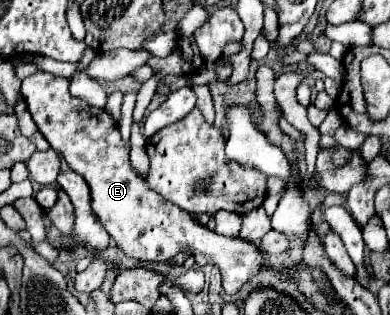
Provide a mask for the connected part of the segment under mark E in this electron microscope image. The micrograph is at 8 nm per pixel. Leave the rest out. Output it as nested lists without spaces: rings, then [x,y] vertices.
[[[38,72],[22,80],[22,96],[28,102],[28,110],[38,126],[38,130],[44,134],[44,138],[50,142],[50,146],[64,156],[68,166],[78,172],[90,186],[90,204],[94,214],[98,216],[100,224],[104,230],[110,234],[110,238],[118,244],[118,248],[134,260],[140,262],[166,262],[168,258],[174,258],[178,252],[192,252],[196,258],[198,266],[206,264],[216,264],[222,274],[222,288],[226,294],[236,294],[252,276],[258,272],[266,270],[266,260],[262,258],[262,252],[256,248],[256,244],[240,238],[228,238],[228,236],[218,236],[216,232],[208,230],[204,224],[198,224],[198,220],[178,208],[176,204],[164,200],[156,190],[148,188],[146,178],[140,176],[132,166],[130,166],[130,142],[124,142],[118,130],[116,120],[100,108],[90,106],[88,102],[70,96],[68,92],[70,80],[46,72]]]

